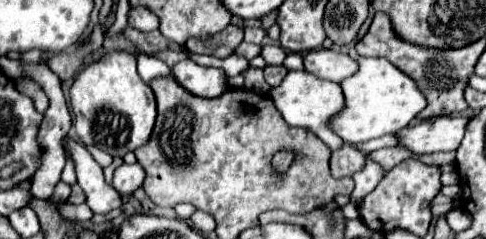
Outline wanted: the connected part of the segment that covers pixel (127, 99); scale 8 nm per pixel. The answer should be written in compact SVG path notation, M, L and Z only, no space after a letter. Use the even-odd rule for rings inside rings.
M110 51L102 55L100 59L92 61L86 65L74 79L72 89L70 89L70 99L72 99L72 109L74 109L74 127L84 145L98 147L112 157L124 157L128 151L136 151L138 147L146 145L150 141L154 121L156 121L156 99L152 89L140 79L136 73L136 57L128 51Z

